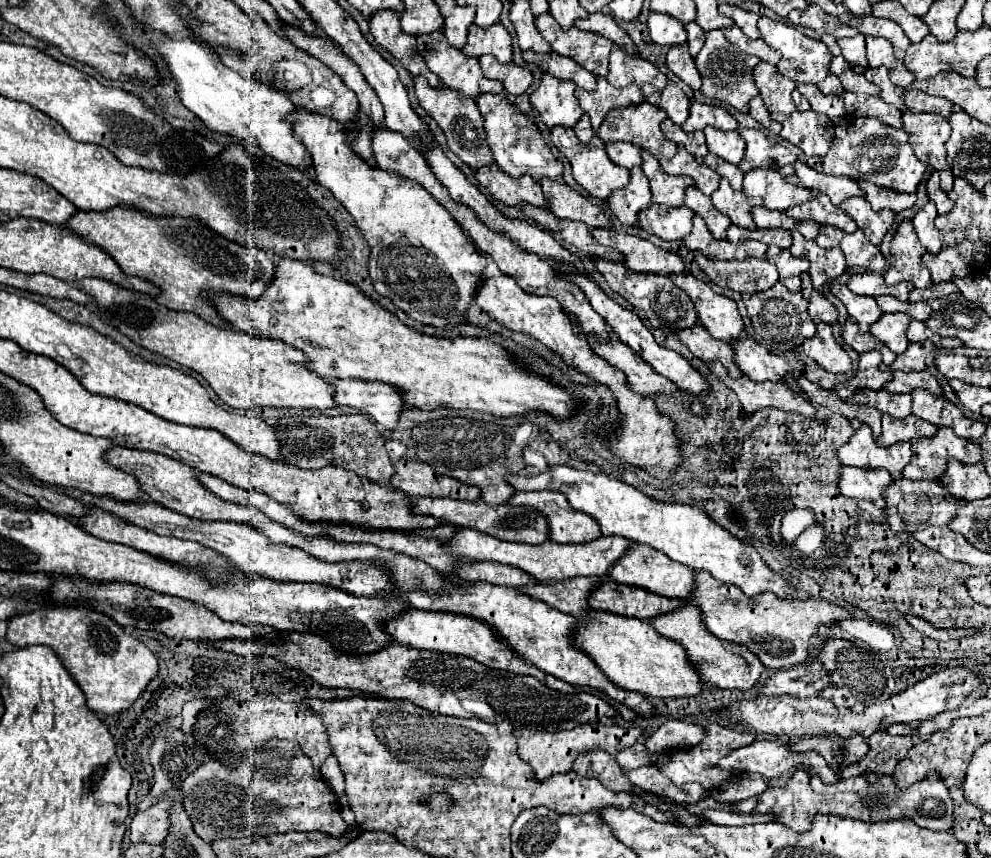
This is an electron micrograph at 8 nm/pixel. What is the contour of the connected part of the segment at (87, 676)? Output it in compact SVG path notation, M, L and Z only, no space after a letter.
M41 608L17 614L9 620L7 640L19 648L29 644L51 646L81 686L87 706L101 714L119 714L129 710L145 692L147 684L157 676L157 658L143 642L125 634L109 616L87 612L85 608Z

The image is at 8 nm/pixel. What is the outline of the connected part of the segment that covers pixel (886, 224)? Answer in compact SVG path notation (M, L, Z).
M853 196L851 200L845 200L843 204L839 204L839 208L857 222L857 226L863 230L867 240L871 244L875 244L875 246L881 244L885 232L891 228L893 218L895 218L895 214L891 210L887 210L887 208L875 212L867 204L865 196Z

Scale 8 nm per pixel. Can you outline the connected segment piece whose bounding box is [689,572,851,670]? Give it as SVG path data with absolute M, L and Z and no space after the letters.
M707 572L695 574L695 590L689 602L701 608L703 622L711 634L749 648L757 654L759 660L763 660L767 668L775 670L793 668L795 664L807 662L811 646L809 640L819 632L819 628L835 626L839 620L851 618L849 610L821 598L783 600L771 592L749 598L743 596L743 592L739 592L739 588L735 588L733 584L719 584L719 580L707 576Z

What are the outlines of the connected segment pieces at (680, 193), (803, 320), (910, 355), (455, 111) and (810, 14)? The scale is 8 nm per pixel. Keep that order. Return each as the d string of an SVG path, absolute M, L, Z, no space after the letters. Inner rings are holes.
M641 152L641 156L643 156L641 168L649 178L653 202L667 204L667 206L683 204L685 188L693 186L691 176L667 176L667 172L663 172L655 156L651 156L649 152Z
M781 282L763 292L741 294L741 300L747 308L747 314L753 322L757 336L763 342L767 342L773 350L777 350L775 354L785 354L797 348L803 342L803 338L811 338L815 334L815 324L807 314L807 300L803 298L801 292L789 292Z
M931 340L925 342L917 342L917 344L909 344L909 348L903 354L897 354L895 362L889 366L891 370L925 370L925 358L927 354L935 348L935 344Z
M415 76L413 84L415 84L415 96L417 96L421 108L441 126L441 130L447 136L447 146L451 148L453 154L457 154L473 170L495 162L493 154L487 146L487 140L485 140L483 116L475 104L475 100L467 100L465 96L459 96L459 92L455 92L453 88L445 88L445 86L443 88L431 88L423 76Z
M809 4L807 10L793 10L787 18L795 26L807 26L815 32L829 32L835 38L845 38L845 36L857 36L859 34L859 32L855 32L855 28L839 22L837 18L833 18L827 12L819 10L815 4Z

